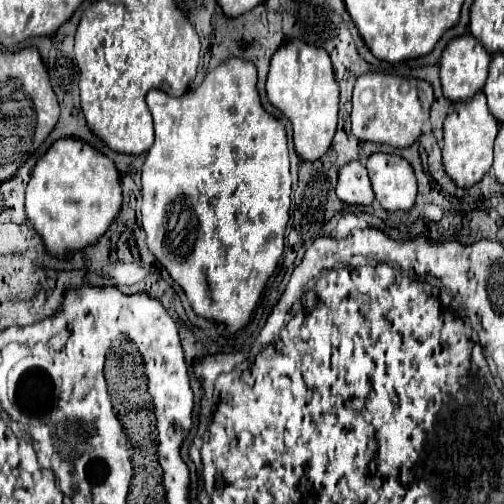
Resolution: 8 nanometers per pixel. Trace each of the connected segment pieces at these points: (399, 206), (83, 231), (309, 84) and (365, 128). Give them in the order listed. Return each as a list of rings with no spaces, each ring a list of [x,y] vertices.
[[[375,153],[367,159],[367,171],[385,211],[411,211],[415,207],[417,177],[403,157]]]
[[[73,137],[57,139],[37,161],[25,191],[27,221],[41,235],[45,251],[67,257],[97,243],[121,211],[121,175],[115,163]]]
[[[301,39],[283,43],[271,59],[267,97],[271,105],[275,105],[291,121],[295,151],[301,161],[321,159],[333,141],[339,111],[339,87],[327,51],[307,45]]]
[[[385,73],[361,75],[353,89],[353,135],[361,141],[387,143],[393,147],[411,147],[423,133],[423,123],[429,119],[433,105],[433,89],[427,81],[415,77],[399,77]]]

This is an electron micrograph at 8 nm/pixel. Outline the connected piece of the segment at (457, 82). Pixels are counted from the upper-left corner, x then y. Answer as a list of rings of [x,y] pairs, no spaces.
[[[471,35],[457,37],[447,43],[441,55],[443,95],[457,103],[469,101],[487,81],[491,55]]]

